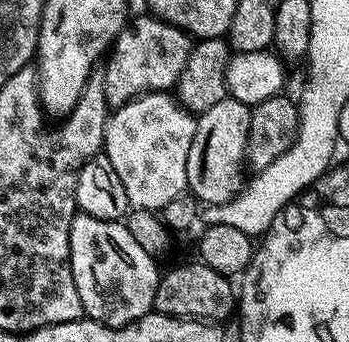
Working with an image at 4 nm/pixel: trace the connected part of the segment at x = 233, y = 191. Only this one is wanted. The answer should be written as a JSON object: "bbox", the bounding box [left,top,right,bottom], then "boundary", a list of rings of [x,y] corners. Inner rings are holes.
{"bbox":[187,97,250,204],"boundary":[[[226,97],[196,116],[197,128],[187,153],[188,190],[202,204],[229,203],[239,191],[236,175],[243,168],[245,146],[249,140],[250,108],[238,99]]]}

